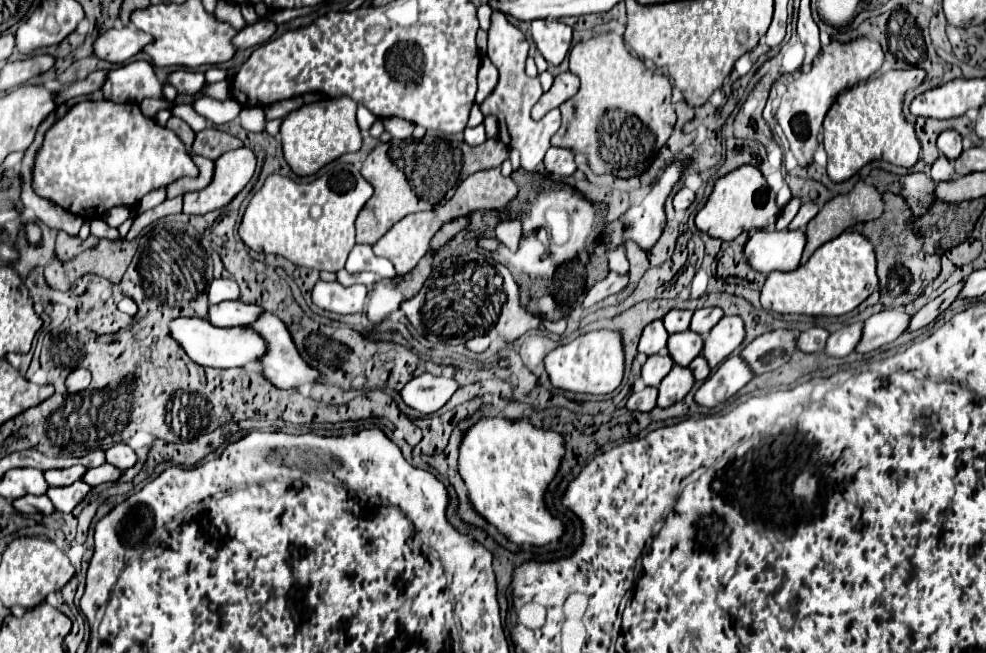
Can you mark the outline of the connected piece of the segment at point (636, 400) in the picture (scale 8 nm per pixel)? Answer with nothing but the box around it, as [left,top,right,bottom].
[627,388,657,412]

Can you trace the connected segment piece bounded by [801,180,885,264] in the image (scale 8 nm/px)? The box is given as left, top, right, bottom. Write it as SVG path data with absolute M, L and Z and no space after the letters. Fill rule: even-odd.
M859 180L859 182L855 184L855 188L853 188L849 194L841 194L841 196L831 198L831 200L819 210L819 214L809 222L809 226L807 226L807 246L805 246L801 264L805 264L805 262L811 258L811 254L813 254L819 246L823 246L825 242L837 238L839 234L843 234L847 228L855 226L857 222L867 222L867 220L879 218L879 216L883 214L883 210L885 210L885 202L883 202L881 194L875 190L875 186L865 184L863 180Z

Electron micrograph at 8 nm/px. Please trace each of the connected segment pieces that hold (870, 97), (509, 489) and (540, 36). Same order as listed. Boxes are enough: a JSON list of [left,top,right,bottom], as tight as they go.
[[823,68,927,182],[459,418,565,546],[531,20,573,64]]

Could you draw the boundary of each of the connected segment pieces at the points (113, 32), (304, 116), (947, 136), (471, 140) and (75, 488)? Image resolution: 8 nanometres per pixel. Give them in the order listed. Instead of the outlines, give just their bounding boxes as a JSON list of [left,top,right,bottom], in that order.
[[93,24,151,64],[281,96,361,176],[937,130,963,160],[465,124,487,146],[45,480,91,512]]

